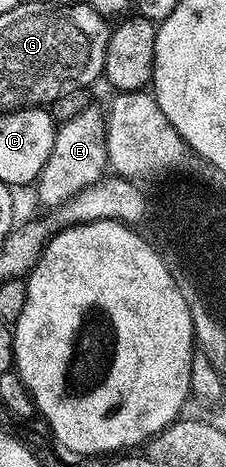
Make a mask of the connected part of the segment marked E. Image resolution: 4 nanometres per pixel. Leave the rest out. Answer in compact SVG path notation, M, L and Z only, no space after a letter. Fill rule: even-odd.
M91 103L80 111L73 119L61 122L54 134L52 155L48 155L48 163L44 163L42 173L38 176L36 188L38 197L46 205L57 207L70 201L84 187L96 183L107 172L106 155L107 114L98 103Z

